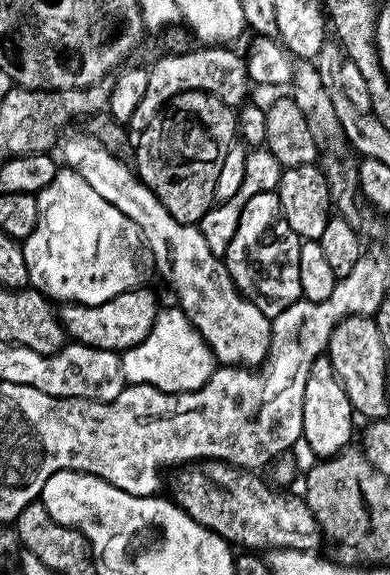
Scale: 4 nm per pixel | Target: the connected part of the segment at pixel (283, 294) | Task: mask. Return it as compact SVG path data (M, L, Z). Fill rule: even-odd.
M276 191L260 192L246 203L235 236L222 260L234 287L265 316L274 318L302 296L300 249L302 240L284 221Z

